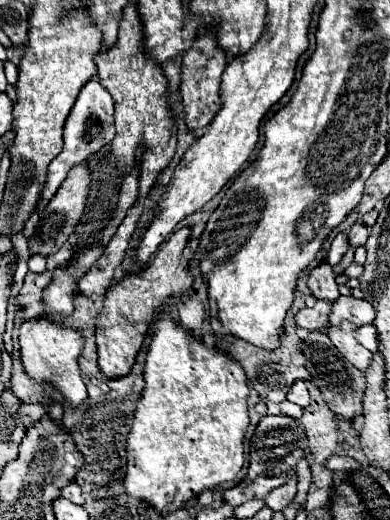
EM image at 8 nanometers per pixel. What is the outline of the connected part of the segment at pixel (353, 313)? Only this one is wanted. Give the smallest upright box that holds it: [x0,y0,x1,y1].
[330,297,374,325]

